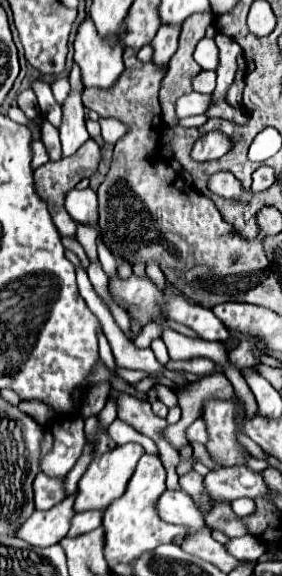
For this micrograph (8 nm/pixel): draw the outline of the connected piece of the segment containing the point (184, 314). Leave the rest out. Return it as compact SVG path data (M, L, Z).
M112 275L108 279L108 289L110 295L120 303L120 307L130 315L130 319L135 319L142 326L153 321L155 317L163 316L166 319L174 320L178 323L188 325L192 331L196 331L202 339L210 341L228 341L230 339L230 329L212 313L212 309L200 307L198 303L192 303L180 293L168 293L160 289L148 275L130 275L128 279L122 279L120 275Z

